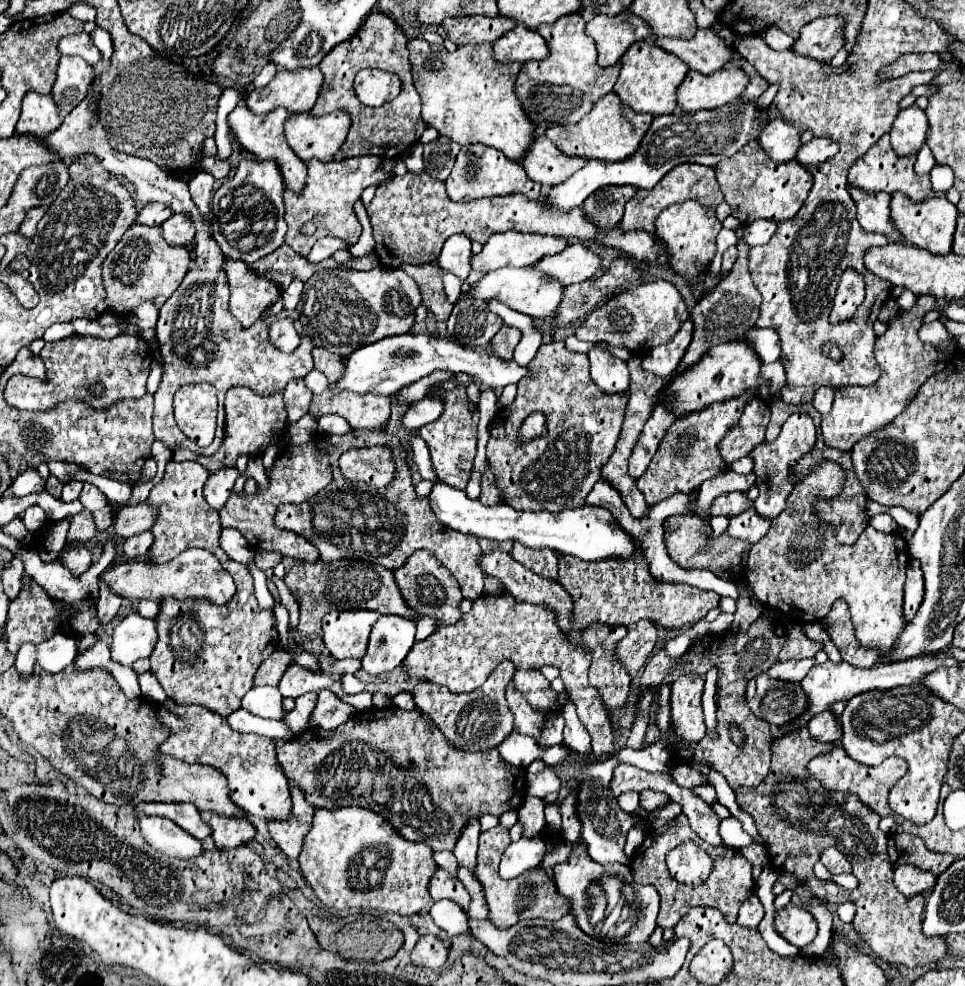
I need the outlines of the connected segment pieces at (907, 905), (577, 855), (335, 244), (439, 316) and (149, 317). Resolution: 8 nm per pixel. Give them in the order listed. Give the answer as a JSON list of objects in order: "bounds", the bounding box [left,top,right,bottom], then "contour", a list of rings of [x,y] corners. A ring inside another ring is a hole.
[{"bounds":[736,728,946,968],"contour":[[[806,728],[786,734],[784,738],[778,738],[772,744],[772,766],[770,766],[768,776],[762,780],[762,784],[756,788],[742,786],[736,790],[736,802],[744,812],[748,812],[754,818],[756,828],[764,840],[762,844],[766,846],[768,856],[772,858],[770,860],[772,868],[778,874],[782,874],[782,872],[794,874],[802,884],[808,886],[808,890],[816,898],[830,900],[834,904],[854,900],[858,910],[852,920],[852,926],[854,926],[854,930],[858,930],[860,938],[874,950],[874,954],[880,960],[884,960],[888,964],[904,964],[906,968],[916,968],[916,966],[926,968],[926,966],[940,964],[946,956],[946,942],[944,942],[944,938],[926,938],[922,932],[923,912],[926,906],[924,896],[918,894],[918,896],[907,898],[904,894],[898,894],[898,890],[892,884],[892,866],[890,866],[890,856],[886,854],[888,836],[878,828],[880,816],[876,812],[872,812],[868,806],[864,806],[852,794],[832,794],[832,792],[820,788],[820,784],[808,772],[804,772],[806,764],[816,756],[818,756],[818,742],[814,742],[810,738]],[[826,846],[836,846],[842,854],[846,854],[846,858],[852,864],[852,874],[858,878],[856,890],[844,890],[842,886],[838,886],[832,880],[818,880],[814,876],[814,864],[820,860],[822,850]]]},{"bounds":[554,842,606,936],"contour":[[[580,842],[574,844],[570,858],[564,864],[558,864],[554,868],[554,882],[558,886],[558,892],[570,898],[572,914],[576,914],[578,926],[588,936],[596,936],[594,926],[590,924],[588,914],[586,914],[588,888],[604,874],[606,874],[606,868],[598,862],[592,862],[592,858],[586,854],[586,850]]]},{"bounds":[306,238,350,262],"contour":[[[322,238],[314,244],[314,248],[310,250],[310,254],[306,256],[310,262],[324,262],[328,258],[332,258],[332,254],[336,250],[348,250],[350,244],[344,244],[342,240],[338,238]]]},{"bounds":[400,262,452,322],"contour":[[[436,262],[422,266],[400,266],[408,276],[412,276],[422,292],[422,304],[432,310],[438,322],[446,322],[452,314],[452,304],[446,302],[442,288],[442,268]]]},{"bounds":[124,302,158,330],"contour":[[[144,302],[134,310],[134,316],[124,318],[128,322],[138,324],[142,330],[150,330],[156,328],[156,320],[158,320],[158,308],[152,302]]]}]

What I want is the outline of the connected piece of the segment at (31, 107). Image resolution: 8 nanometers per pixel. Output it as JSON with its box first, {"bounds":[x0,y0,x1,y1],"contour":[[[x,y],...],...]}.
{"bounds":[16,92,62,138],"contour":[[[28,92],[22,98],[22,114],[16,124],[16,134],[34,134],[42,138],[56,130],[62,124],[58,114],[58,106],[50,96],[42,96],[38,92]]]}

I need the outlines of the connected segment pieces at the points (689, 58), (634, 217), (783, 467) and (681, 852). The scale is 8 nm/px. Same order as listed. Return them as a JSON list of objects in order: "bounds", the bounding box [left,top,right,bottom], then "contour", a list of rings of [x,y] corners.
[{"bounds":[656,20,736,74],"contour":[[[716,20],[714,26],[710,26],[710,30],[698,30],[692,40],[656,38],[656,44],[666,52],[676,54],[692,70],[712,74],[716,70],[722,70],[736,54],[734,46],[726,46],[722,44],[722,38],[718,38],[718,30],[724,28],[726,26],[722,26],[722,22]]]},{"bounds":[618,164,724,234],"contour":[[[690,164],[690,166],[676,166],[674,170],[670,170],[670,174],[666,174],[666,178],[662,178],[662,182],[658,182],[658,186],[650,188],[650,190],[636,190],[636,194],[626,202],[626,210],[624,216],[618,224],[618,228],[622,232],[630,232],[630,230],[646,230],[648,234],[656,234],[654,230],[654,220],[658,218],[658,214],[668,208],[670,204],[682,204],[686,200],[694,200],[706,208],[716,208],[724,196],[720,192],[720,186],[716,182],[714,176],[714,168],[710,166],[698,166],[698,164]]]},{"bounds":[750,414,816,520],"contour":[[[792,414],[786,424],[782,426],[782,432],[780,436],[776,438],[776,442],[762,442],[760,446],[754,448],[754,452],[750,454],[754,458],[754,472],[758,476],[756,480],[756,486],[760,490],[760,496],[754,500],[754,508],[760,516],[772,520],[776,518],[784,506],[786,506],[786,498],[788,494],[792,492],[792,484],[788,480],[788,468],[798,460],[802,458],[806,452],[812,450],[816,442],[816,428],[814,428],[814,422],[808,414]]]},{"bounds":[668,842,712,884],"contour":[[[686,842],[668,854],[668,870],[682,884],[702,884],[712,872],[712,858],[694,842]]]}]

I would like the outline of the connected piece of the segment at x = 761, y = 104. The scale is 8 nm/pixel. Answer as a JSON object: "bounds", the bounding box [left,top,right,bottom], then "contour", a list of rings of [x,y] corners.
{"bounds":[754,86,776,112],"contour":[[[768,86],[768,90],[754,102],[754,104],[756,104],[756,110],[758,110],[758,112],[768,110],[768,106],[770,106],[772,100],[774,100],[774,96],[776,96],[776,86]]]}

